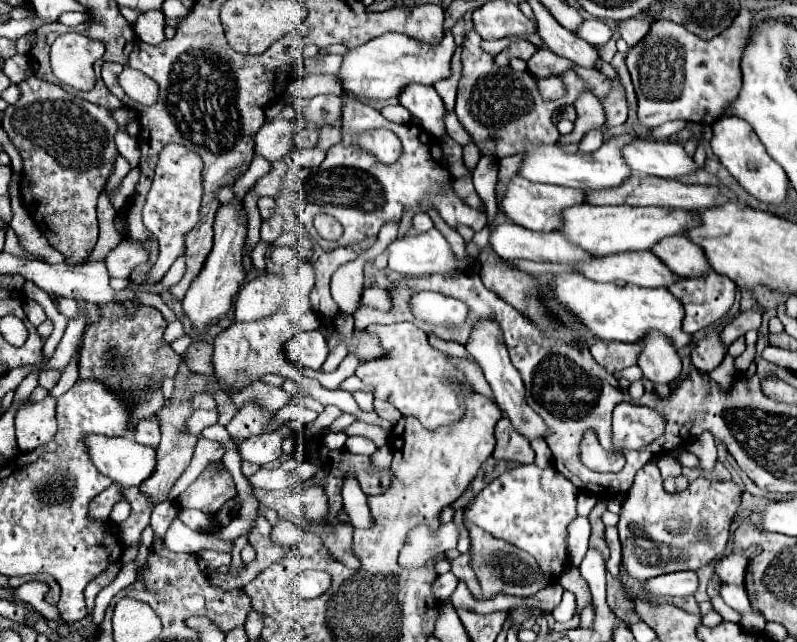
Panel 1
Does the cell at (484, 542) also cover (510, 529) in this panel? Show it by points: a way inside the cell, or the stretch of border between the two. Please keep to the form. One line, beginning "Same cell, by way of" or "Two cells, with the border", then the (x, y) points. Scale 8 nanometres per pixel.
Two cells, with the border (465, 523), (479, 525), (484, 531), (496, 537), (496, 539), (507, 541), (529, 553), (537, 561), (537, 564), (550, 583)

